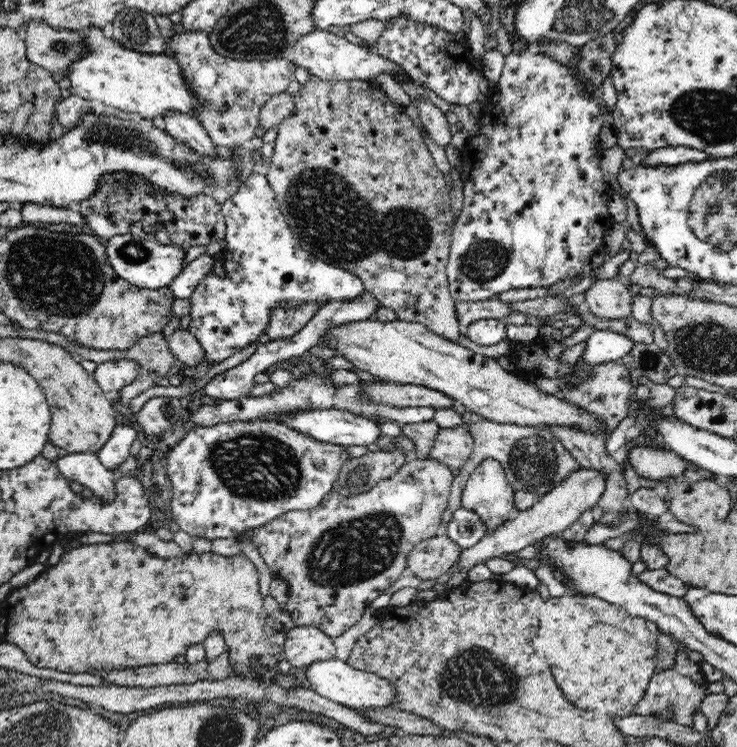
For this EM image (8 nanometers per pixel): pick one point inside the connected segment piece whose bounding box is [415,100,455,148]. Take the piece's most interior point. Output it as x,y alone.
434,122

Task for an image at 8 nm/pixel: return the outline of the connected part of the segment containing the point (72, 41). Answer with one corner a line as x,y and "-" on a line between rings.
30,21
21,33
23,41
27,44
28,60
61,78
70,76
74,62
88,56
86,35
86,31
56,30
42,21

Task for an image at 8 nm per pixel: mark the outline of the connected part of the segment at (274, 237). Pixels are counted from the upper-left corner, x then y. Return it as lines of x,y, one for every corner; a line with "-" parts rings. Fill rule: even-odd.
263,170
252,173
250,178
239,186
238,191
221,204
221,211
226,223
223,238
225,247
221,253
224,274
218,275
211,269
187,298
190,301
188,312
190,322
187,330
200,343
204,349
204,360
212,363
212,366
251,344
255,343
258,346
260,344
258,339
268,334
270,330
270,317
275,308
284,308
287,311
306,303
316,303
321,307
329,302
350,302
363,297
366,292
363,282
355,274
326,264
300,248
299,242
294,238
293,232
285,221
275,193
269,186

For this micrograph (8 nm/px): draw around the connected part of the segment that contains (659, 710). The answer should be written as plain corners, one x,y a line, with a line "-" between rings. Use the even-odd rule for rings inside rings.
678,642
674,664
666,670
658,670
652,676
644,698
633,708
634,715
660,716
670,715
672,721
685,727
692,727
695,714
701,708
701,702
710,684
700,665
686,654
688,646

